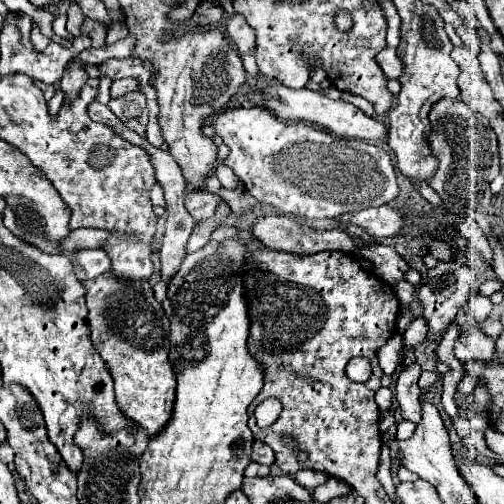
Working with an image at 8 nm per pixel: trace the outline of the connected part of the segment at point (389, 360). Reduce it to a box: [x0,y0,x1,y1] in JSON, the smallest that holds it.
[378,333,402,375]

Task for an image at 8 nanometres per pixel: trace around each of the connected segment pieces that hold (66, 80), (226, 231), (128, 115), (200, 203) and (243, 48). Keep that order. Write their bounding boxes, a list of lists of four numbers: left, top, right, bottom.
[[61,63,89,107],[211,227,237,243],[109,93,147,135],[185,189,221,219],[225,13,255,53]]

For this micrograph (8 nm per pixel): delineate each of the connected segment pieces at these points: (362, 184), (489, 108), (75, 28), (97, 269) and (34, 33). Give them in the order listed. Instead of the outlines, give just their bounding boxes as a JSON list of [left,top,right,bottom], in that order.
[[207,107,397,219],[451,45,503,117],[67,1,83,35],[77,249,111,278],[30,22,51,51]]

